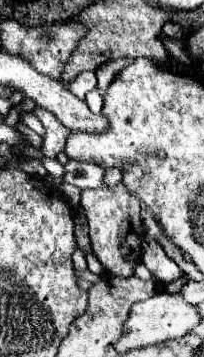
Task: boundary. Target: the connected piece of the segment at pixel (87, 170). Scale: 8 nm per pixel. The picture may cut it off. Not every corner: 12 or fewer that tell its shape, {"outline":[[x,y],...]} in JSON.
{"outline":[[69,161],[65,183],[79,189],[105,189],[105,169]]}

